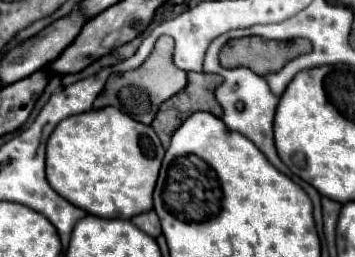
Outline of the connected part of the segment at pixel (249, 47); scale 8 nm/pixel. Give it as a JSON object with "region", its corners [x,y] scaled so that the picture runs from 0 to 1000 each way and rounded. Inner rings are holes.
{"region":[[[701,140],[639,163],[617,210],[617,233],[634,265],[690,257],[730,296],[752,296],[763,280],[792,272],[803,241],[870,202],[876,202],[876,163],[854,148],[837,148],[825,163],[746,156],[746,202],[741,202],[741,156],[730,140]]]}

